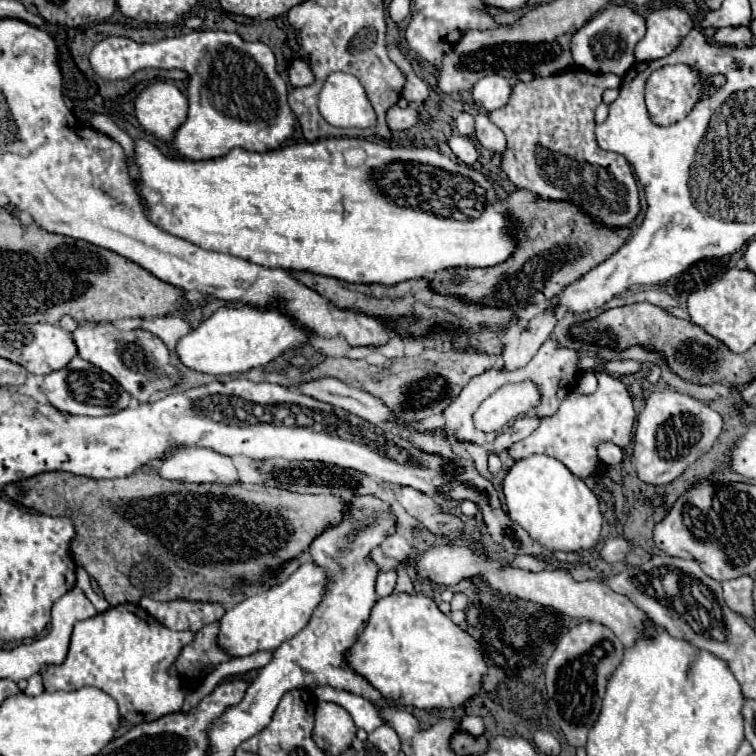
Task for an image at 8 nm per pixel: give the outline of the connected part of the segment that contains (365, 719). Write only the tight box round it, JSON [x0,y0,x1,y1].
[313,686,383,732]

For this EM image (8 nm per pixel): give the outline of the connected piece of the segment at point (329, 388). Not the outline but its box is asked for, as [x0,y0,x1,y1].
[299,378,397,424]

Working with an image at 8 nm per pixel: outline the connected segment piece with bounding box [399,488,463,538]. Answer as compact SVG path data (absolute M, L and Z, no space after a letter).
M401 488L399 494L399 504L413 516L417 518L425 528L429 528L433 534L443 534L443 536L453 536L459 538L463 532L463 522L453 516L445 514L437 502L413 488Z

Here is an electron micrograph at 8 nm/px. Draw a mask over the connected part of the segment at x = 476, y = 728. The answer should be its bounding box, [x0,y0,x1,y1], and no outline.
[461,716,485,736]

